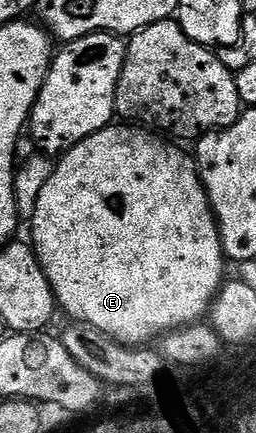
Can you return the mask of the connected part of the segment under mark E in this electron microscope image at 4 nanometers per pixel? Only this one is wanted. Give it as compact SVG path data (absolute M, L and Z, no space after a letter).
M112 123L108 125L107 128L97 131L93 135L89 135L84 141L79 141L72 149L67 150L66 153L58 158L57 164L52 168L51 174L49 175L49 183L45 183L45 187L41 187L41 196L37 198L37 207L33 211L33 215L29 218L29 225L31 225L31 237L29 236L29 241L34 248L36 259L41 263L41 271L45 271L45 279L49 279L58 308L62 310L62 312L64 309L64 311L71 316L70 320L72 322L80 325L92 325L97 331L101 331L107 337L112 337L115 341L119 342L119 344L130 345L132 347L146 346L148 343L154 342L156 339L162 337L169 329L178 329L181 325L190 325L198 322L200 318L202 318L199 316L201 316L202 313L204 316L204 314L208 312L214 297L219 293L225 281L225 276L223 277L225 258L223 256L223 248L221 247L221 239L219 238L219 225L215 222L215 212L211 210L207 192L199 178L199 170L195 167L192 154L188 152L188 150L186 153L185 150L178 149L175 145L170 145L170 143L175 144L170 140L167 140L167 142L162 141L162 139L167 140L160 136L158 132L148 131L146 128L136 127L131 123Z

